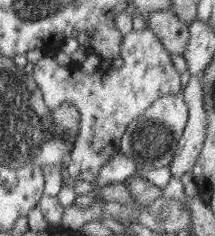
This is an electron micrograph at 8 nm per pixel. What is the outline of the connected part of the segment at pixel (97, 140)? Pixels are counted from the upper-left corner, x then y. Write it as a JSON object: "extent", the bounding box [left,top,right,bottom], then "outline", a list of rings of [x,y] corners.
{"extent":[33,26,180,184],"outline":[[[146,26],[126,35],[120,47],[121,68],[98,68],[93,74],[70,74],[54,58],[43,57],[36,62],[33,79],[40,88],[43,100],[50,109],[70,102],[81,112],[79,133],[73,142],[68,174],[73,179],[94,184],[102,166],[120,152],[120,140],[128,125],[164,95],[180,93],[180,72],[172,64],[170,53],[163,42]]]}

